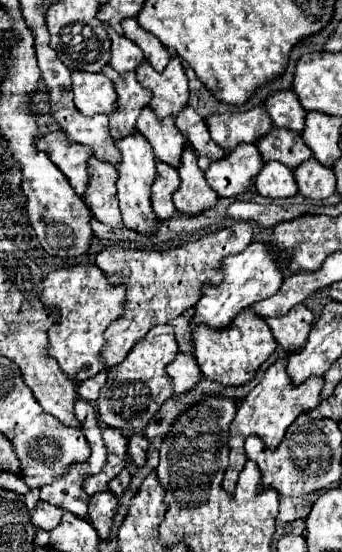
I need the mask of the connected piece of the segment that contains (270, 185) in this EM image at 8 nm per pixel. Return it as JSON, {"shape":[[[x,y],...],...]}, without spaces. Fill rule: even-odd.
{"shape":[[[280,162],[264,164],[262,172],[256,178],[256,190],[266,198],[290,198],[298,194],[292,170],[280,166]]]}

